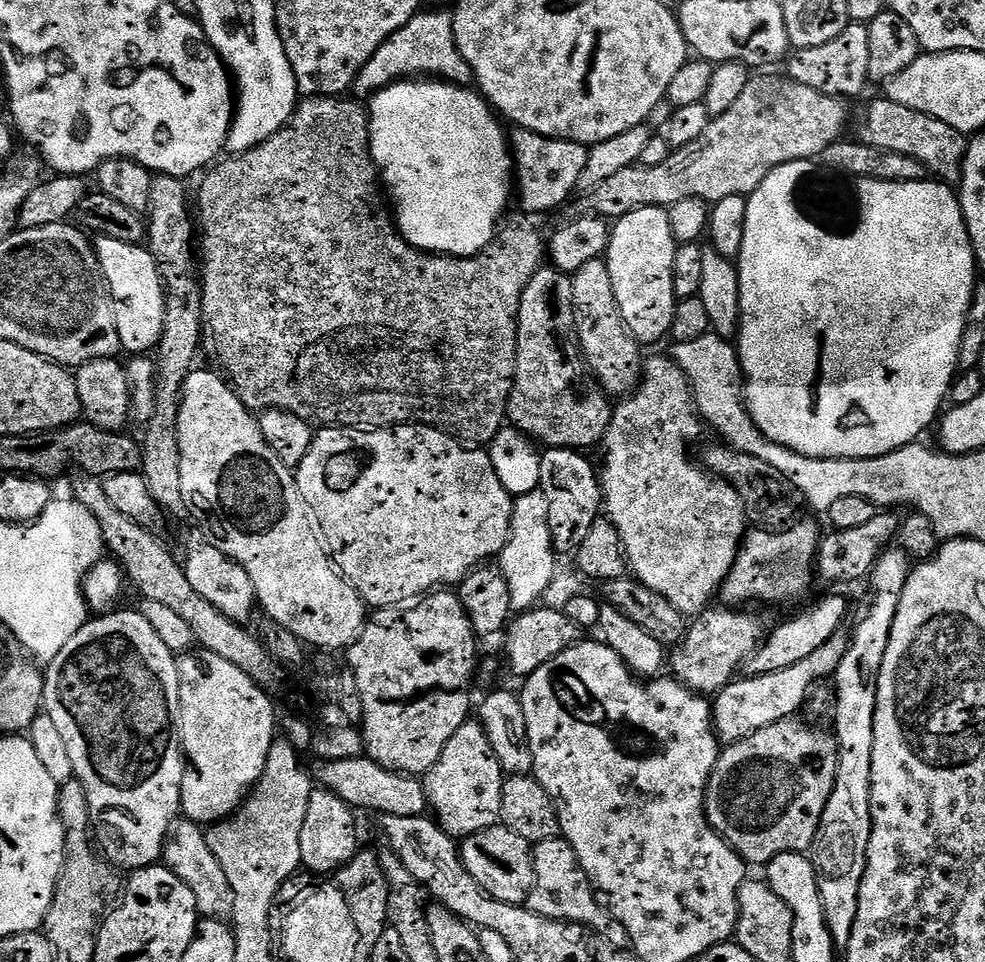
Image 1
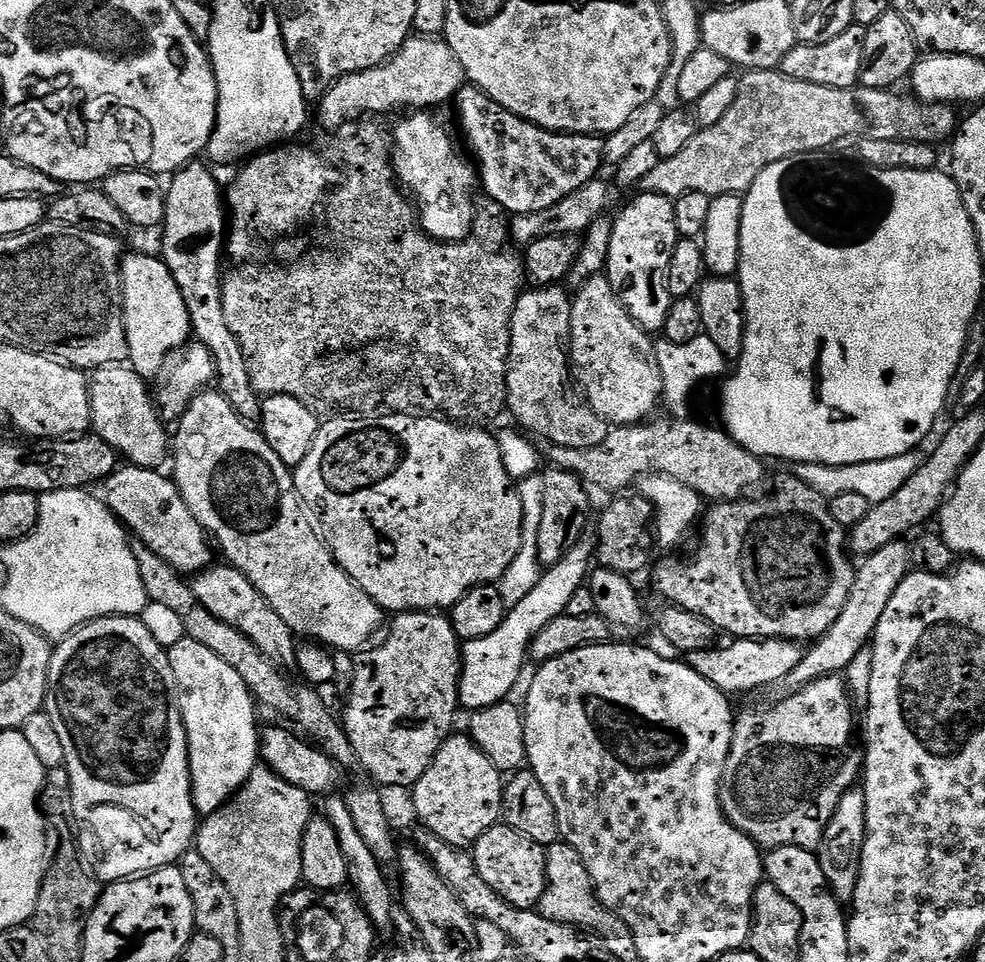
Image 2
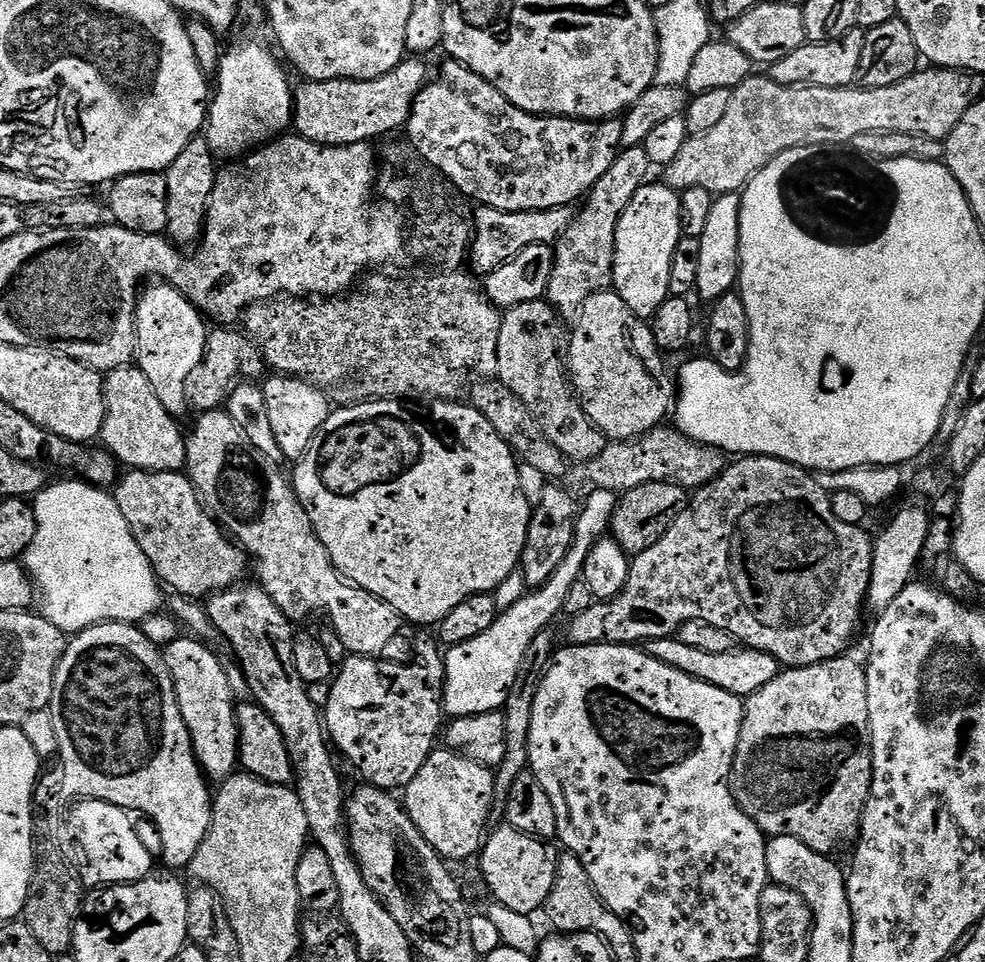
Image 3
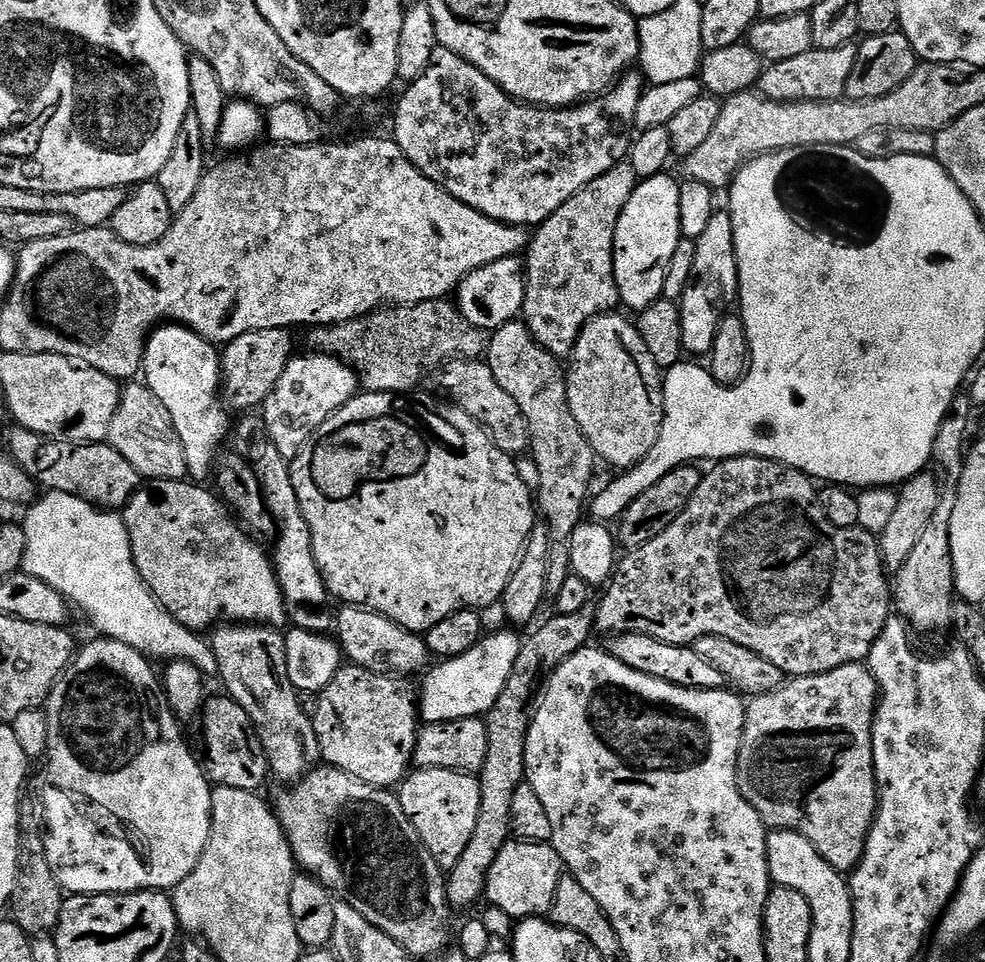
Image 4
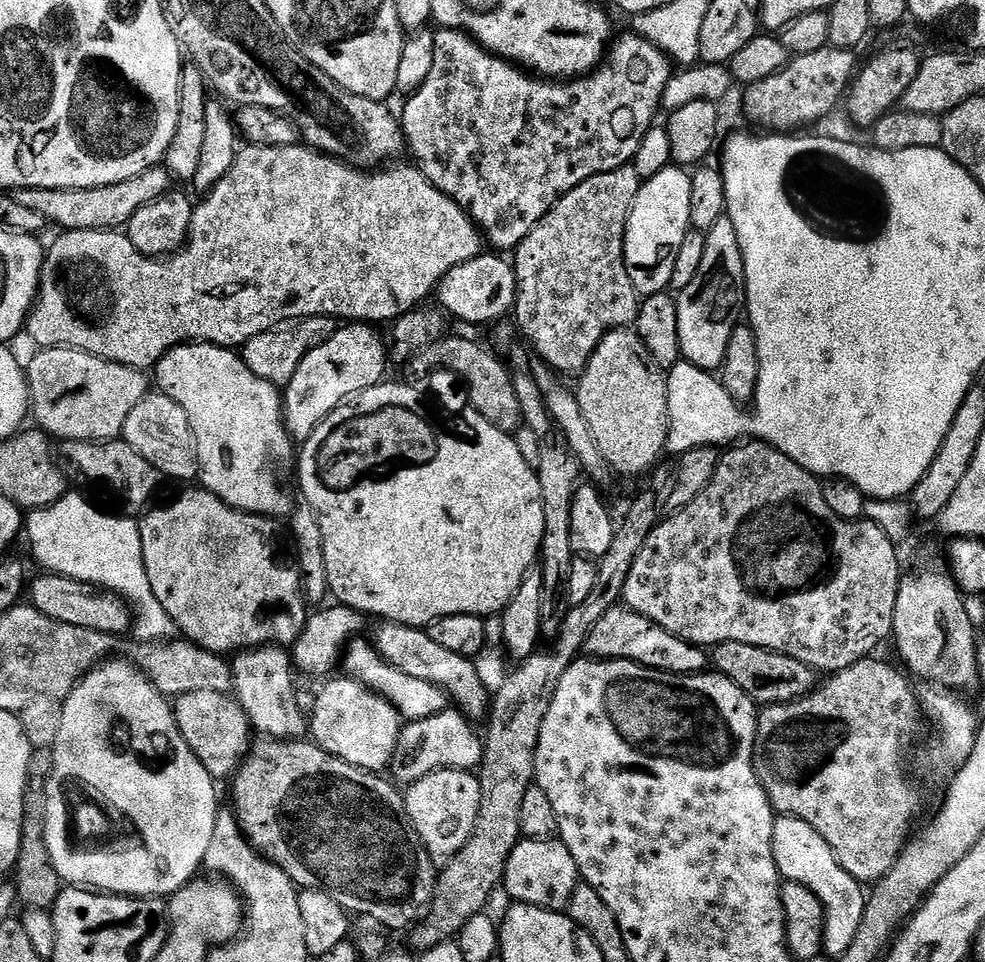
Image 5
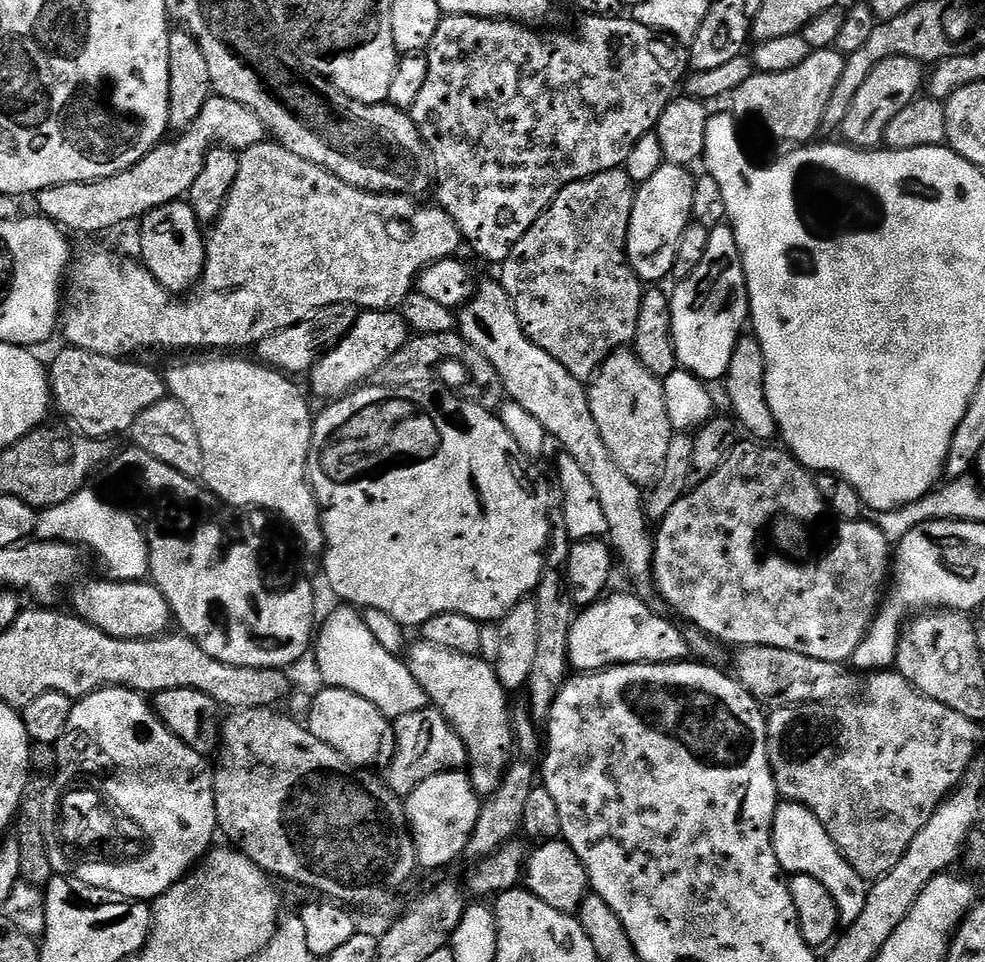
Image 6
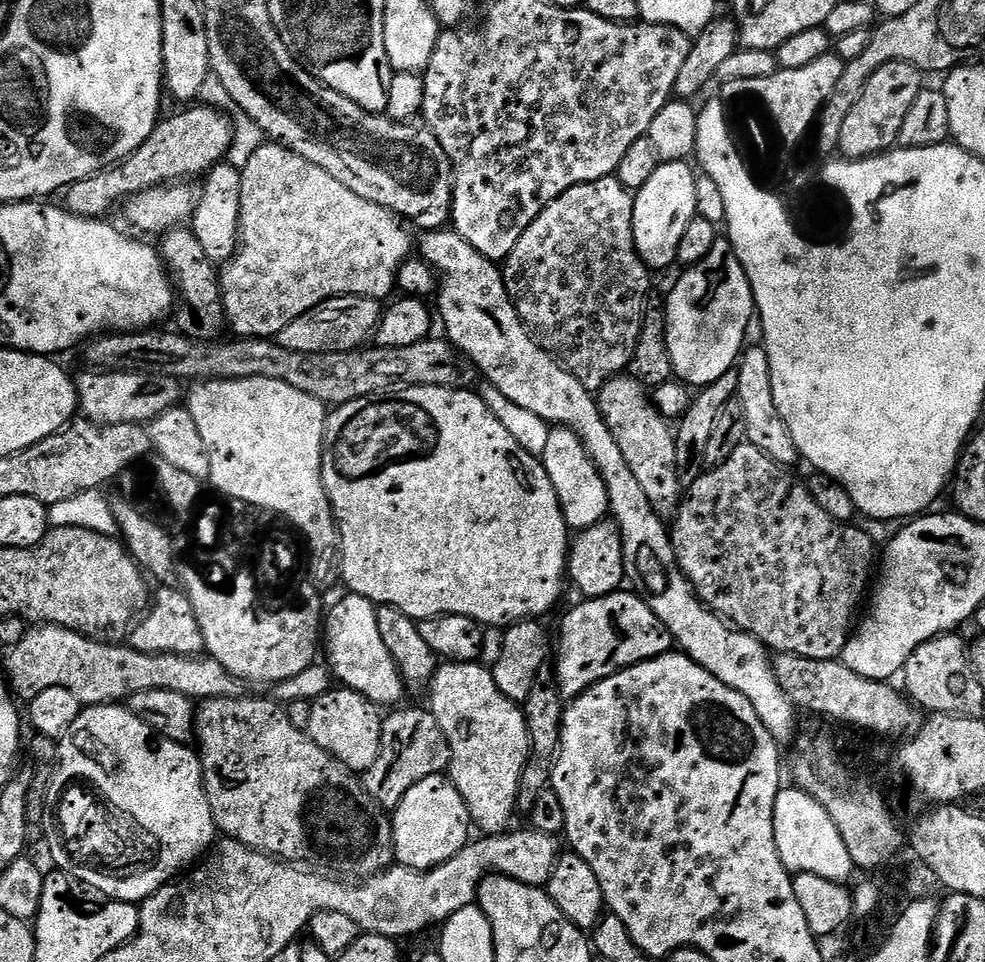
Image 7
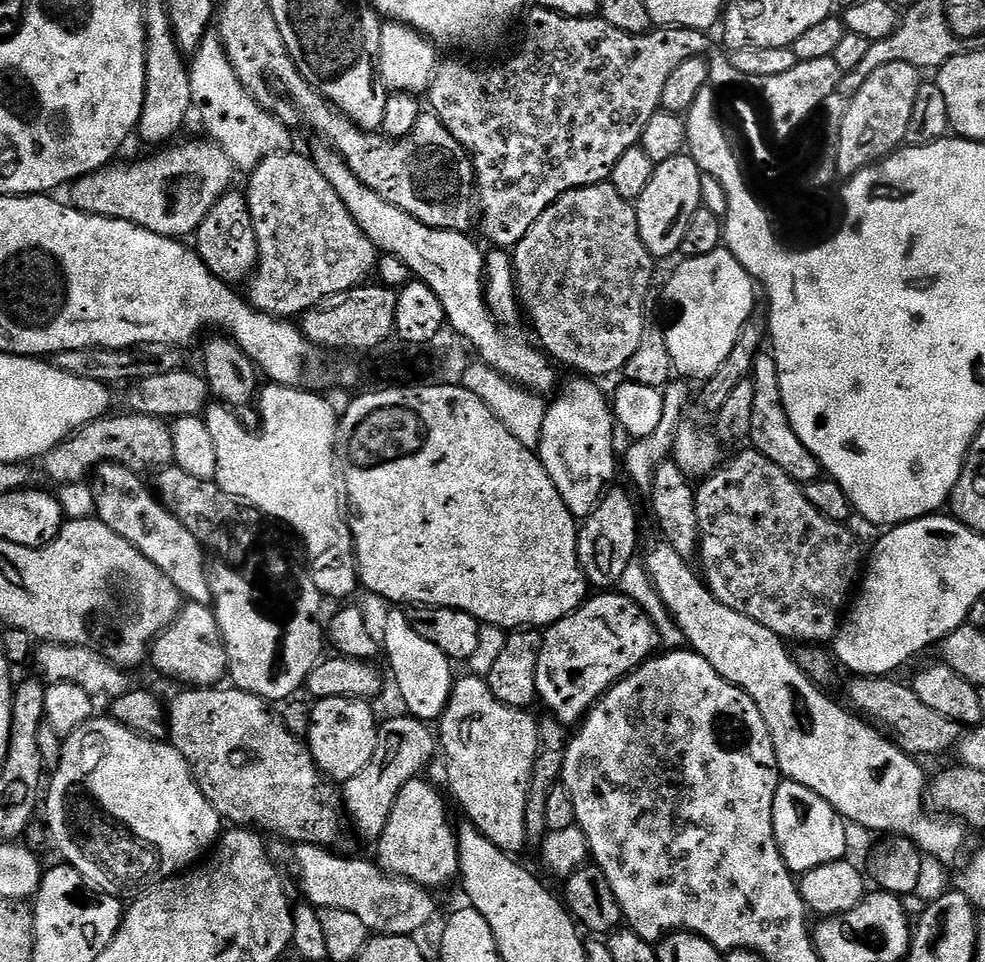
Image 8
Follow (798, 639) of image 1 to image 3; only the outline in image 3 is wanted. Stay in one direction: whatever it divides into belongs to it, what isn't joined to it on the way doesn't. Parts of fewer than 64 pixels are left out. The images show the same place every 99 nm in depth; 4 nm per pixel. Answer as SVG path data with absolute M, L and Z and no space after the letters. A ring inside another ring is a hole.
M678 638L649 640L646 644L646 651L648 655L655 656L666 666L682 670L682 674L718 686L741 698L753 696L758 690L762 690L762 686L766 686L766 682L774 682L774 678L782 671L782 665L765 652L729 650L722 654L710 654L706 650L696 649L695 646L686 646L686 642L682 642Z

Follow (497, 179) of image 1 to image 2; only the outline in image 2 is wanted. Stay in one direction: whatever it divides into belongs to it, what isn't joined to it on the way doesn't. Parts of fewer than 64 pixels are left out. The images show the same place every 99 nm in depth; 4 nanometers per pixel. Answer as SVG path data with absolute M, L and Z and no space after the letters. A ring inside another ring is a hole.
M420 110L415 114L408 114L403 117L404 121L396 128L396 144L394 140L394 151L391 153L396 179L410 193L411 199L420 203L418 208L418 224L427 235L433 240L451 242L463 240L472 231L472 218L474 215L474 196L472 200L472 187L475 189L478 184L478 176L473 165L460 157L452 136L435 120L435 115Z

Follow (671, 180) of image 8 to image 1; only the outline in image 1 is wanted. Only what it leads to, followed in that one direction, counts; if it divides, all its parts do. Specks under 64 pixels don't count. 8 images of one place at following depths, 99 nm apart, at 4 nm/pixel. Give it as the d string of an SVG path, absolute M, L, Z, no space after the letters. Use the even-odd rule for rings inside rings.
M636 208L633 212L627 212L619 217L615 224L611 227L608 237L606 263L614 286L616 307L620 309L620 317L624 319L624 325L641 345L656 344L660 339L668 336L678 303L674 290L674 258L678 241L672 233L672 221L669 213L663 208Z

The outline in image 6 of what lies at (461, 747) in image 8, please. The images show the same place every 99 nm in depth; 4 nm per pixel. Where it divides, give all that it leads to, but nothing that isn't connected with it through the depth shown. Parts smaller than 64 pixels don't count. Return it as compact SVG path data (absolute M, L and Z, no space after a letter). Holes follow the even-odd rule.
M423 638L407 649L408 669L418 678L424 688L431 707L438 709L447 718L452 729L462 738L468 751L467 767L470 769L472 785L481 797L487 798L502 782L510 763L508 747L514 744L514 716L508 713L509 693L500 685L493 665L480 656L458 654L446 650L446 646L434 646Z

